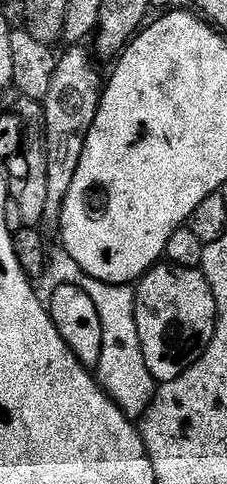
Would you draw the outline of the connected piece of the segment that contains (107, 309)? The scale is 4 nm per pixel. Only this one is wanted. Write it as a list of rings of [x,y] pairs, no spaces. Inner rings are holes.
[[[74,269],[72,273],[72,285],[83,288],[83,292],[91,296],[95,309],[99,311],[99,320],[103,323],[103,356],[99,356],[95,377],[100,382],[101,389],[128,418],[140,419],[153,397],[157,395],[159,384],[151,376],[151,368],[147,368],[147,360],[143,360],[139,324],[135,324],[137,291],[132,285],[116,286],[107,284],[103,280],[95,280],[87,276],[87,272],[79,269]]]

